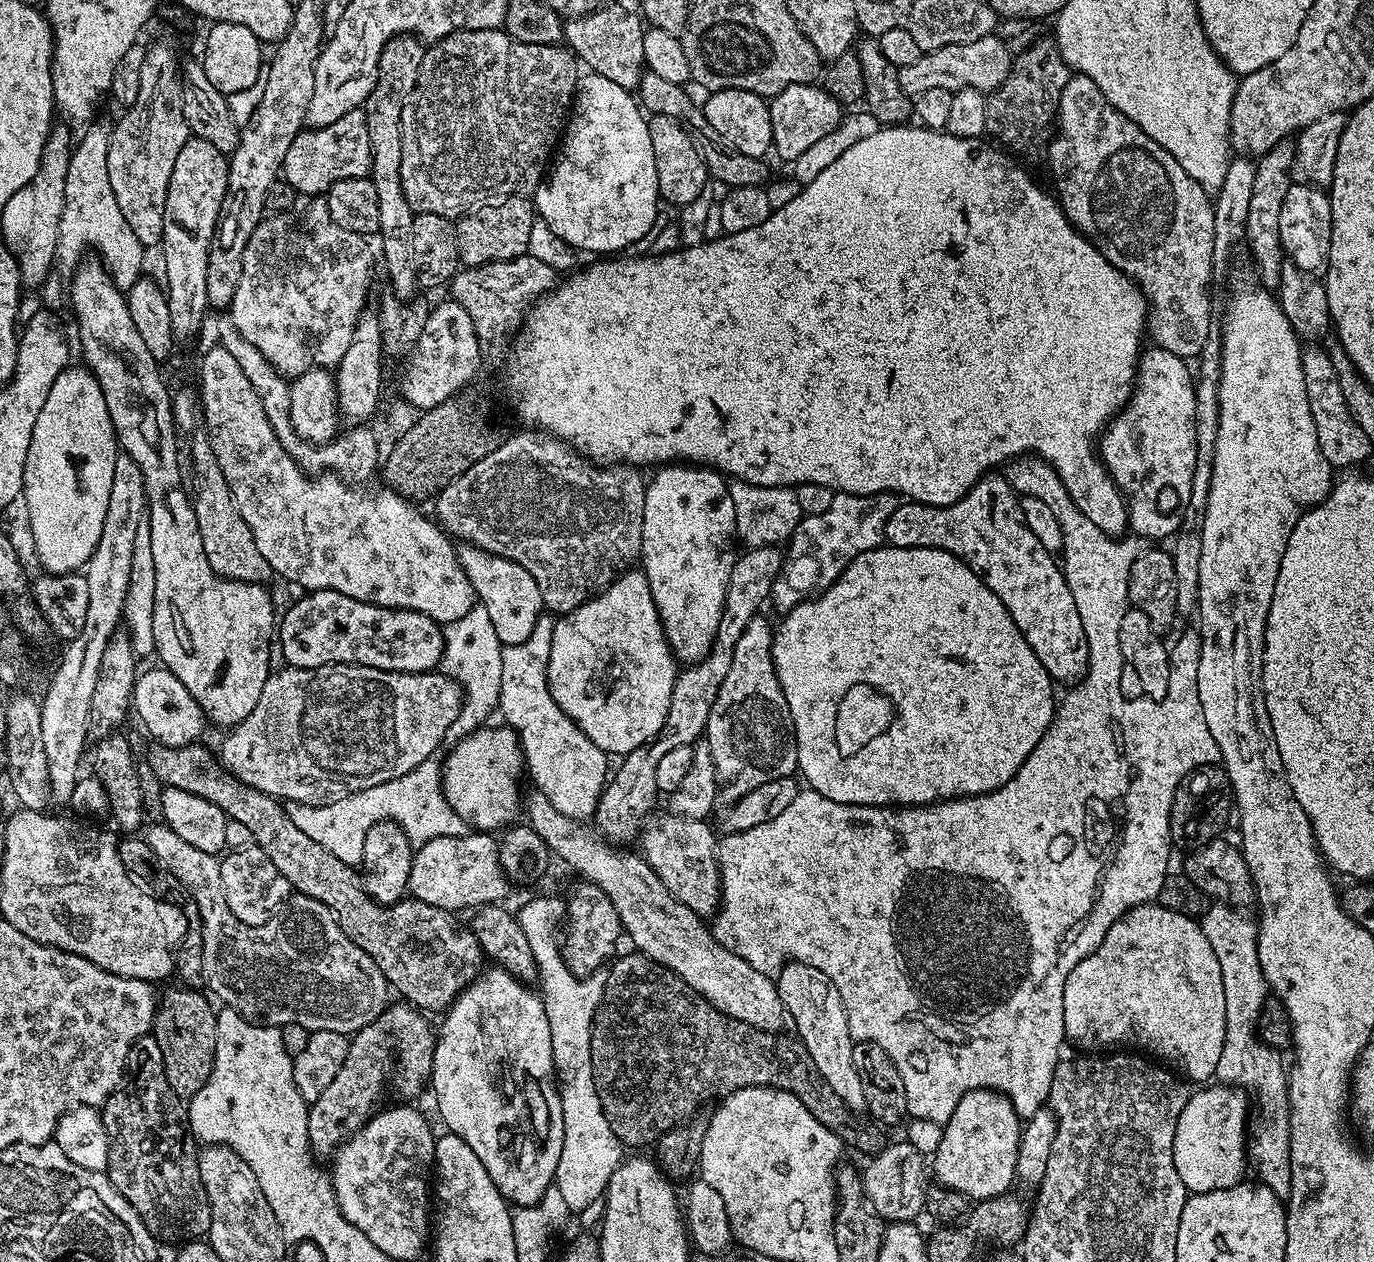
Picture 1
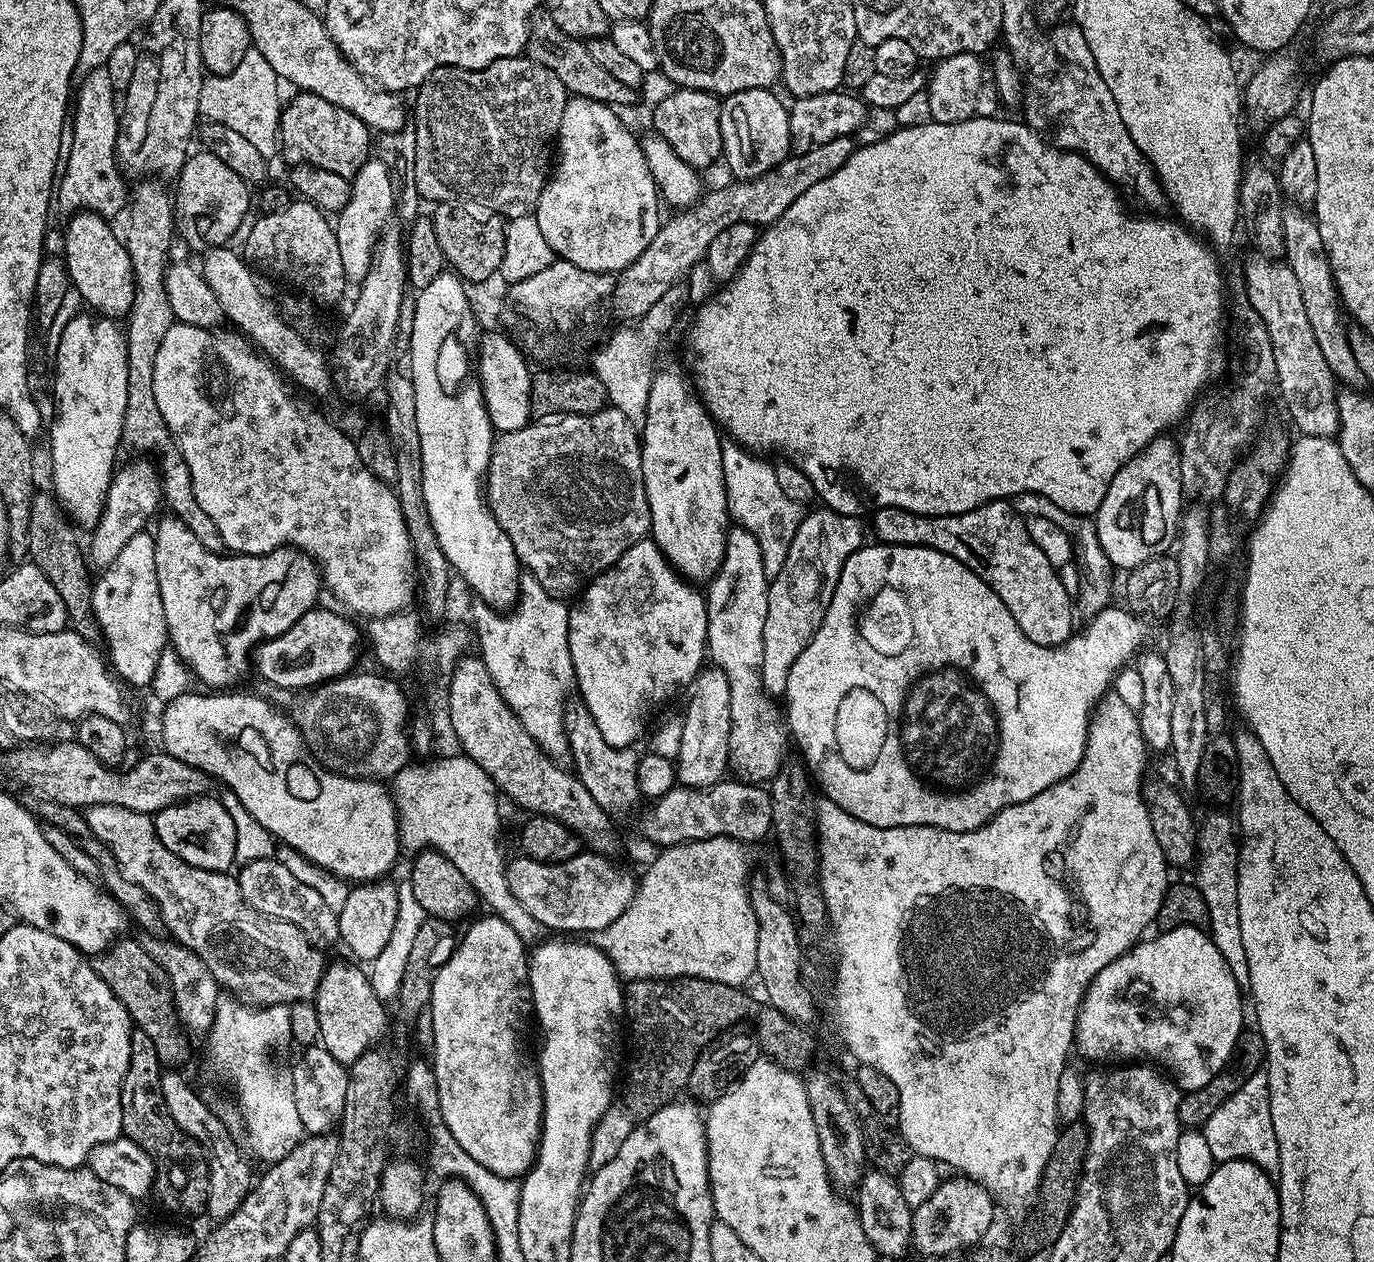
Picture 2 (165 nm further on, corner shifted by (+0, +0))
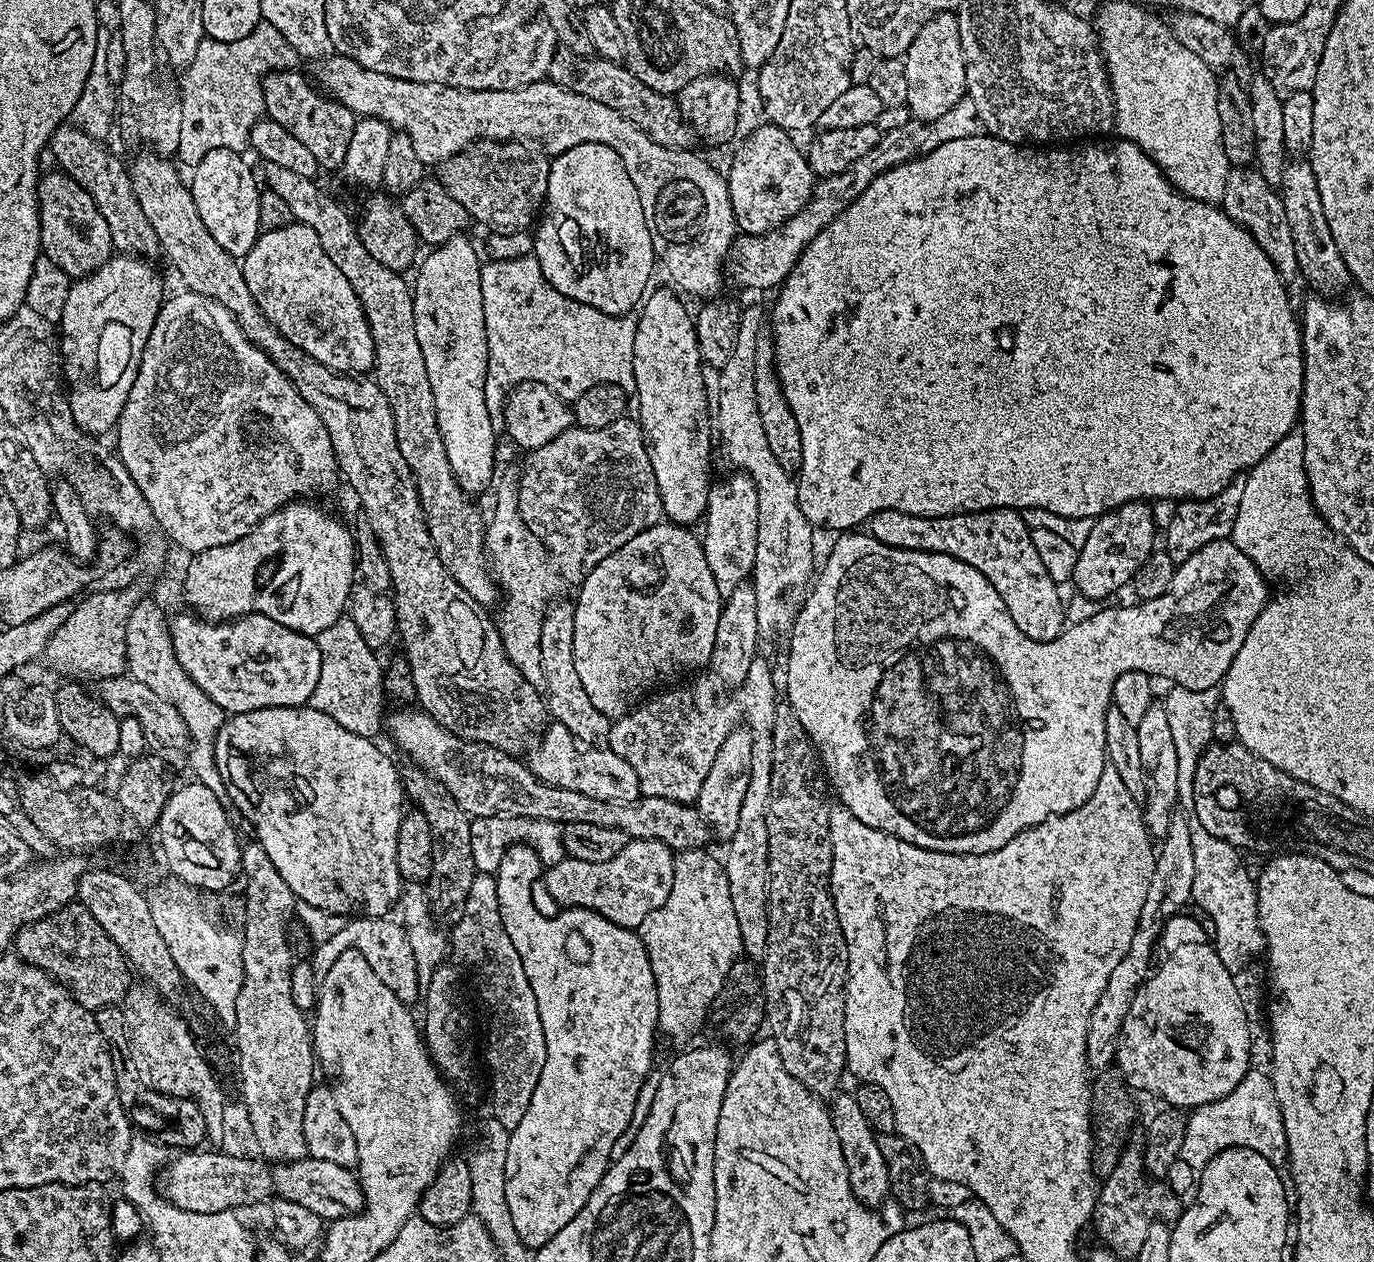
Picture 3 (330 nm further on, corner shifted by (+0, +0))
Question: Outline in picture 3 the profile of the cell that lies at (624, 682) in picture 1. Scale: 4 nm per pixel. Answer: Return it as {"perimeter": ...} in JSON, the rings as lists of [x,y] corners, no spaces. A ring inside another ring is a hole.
{"perimeter":[[[671,522],[642,530],[610,558],[602,558],[579,585],[580,597],[574,600],[574,666],[590,702],[604,716],[622,716],[645,694],[675,685],[687,672],[712,663],[722,597],[714,574],[710,574],[701,537],[692,532],[691,527]]]}

